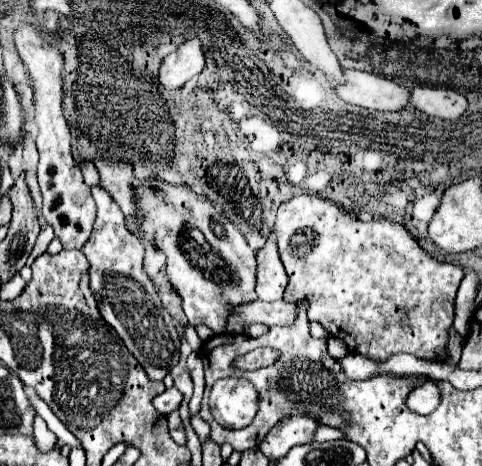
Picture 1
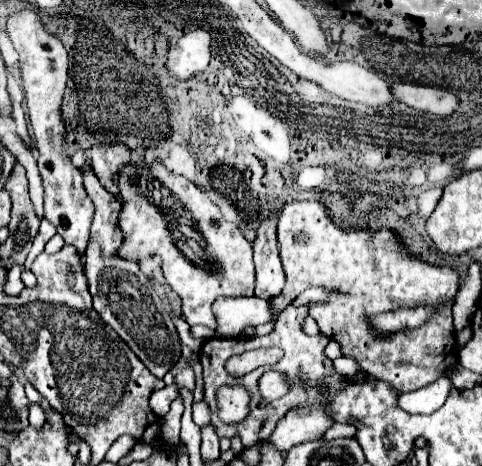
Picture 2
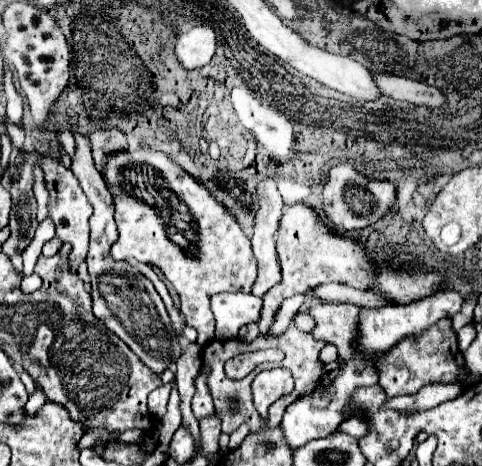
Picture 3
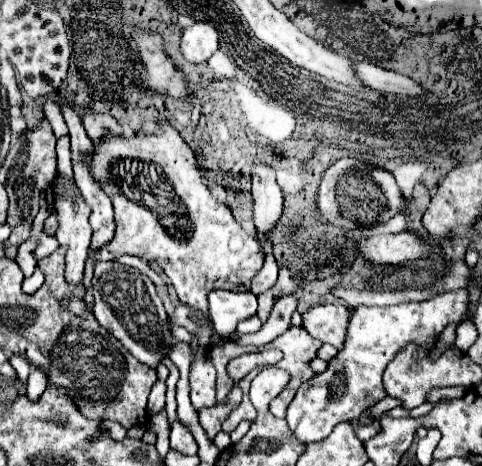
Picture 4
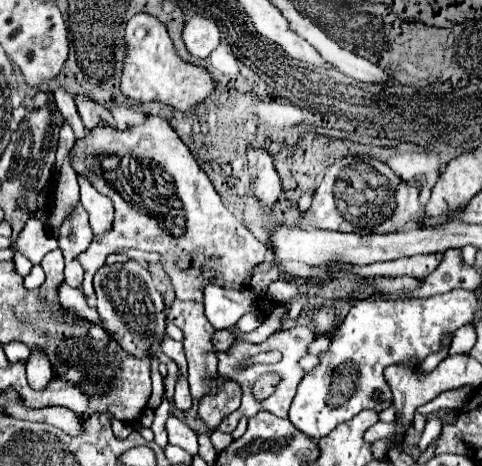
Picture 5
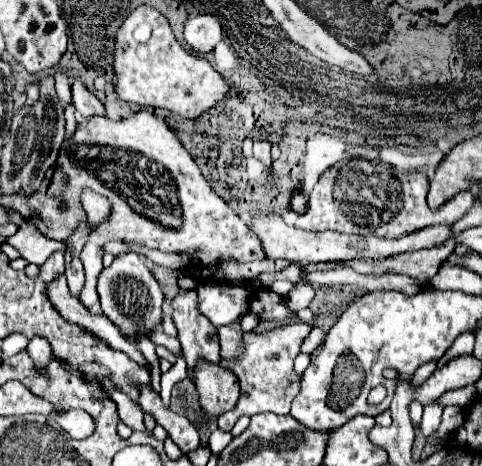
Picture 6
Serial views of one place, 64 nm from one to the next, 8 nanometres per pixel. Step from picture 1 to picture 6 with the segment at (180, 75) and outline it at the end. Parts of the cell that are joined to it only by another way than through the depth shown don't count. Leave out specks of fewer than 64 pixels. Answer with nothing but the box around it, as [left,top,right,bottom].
[184,14,222,54]

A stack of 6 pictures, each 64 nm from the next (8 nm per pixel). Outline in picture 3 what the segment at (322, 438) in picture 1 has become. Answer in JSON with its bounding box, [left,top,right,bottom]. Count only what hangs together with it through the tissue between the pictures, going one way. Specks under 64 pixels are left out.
[340,416,368,440]

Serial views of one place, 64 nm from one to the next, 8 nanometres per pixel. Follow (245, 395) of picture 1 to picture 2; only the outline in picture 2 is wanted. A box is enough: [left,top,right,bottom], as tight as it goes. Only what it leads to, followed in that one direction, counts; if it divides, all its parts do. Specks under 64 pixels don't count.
[218,386,248,424]

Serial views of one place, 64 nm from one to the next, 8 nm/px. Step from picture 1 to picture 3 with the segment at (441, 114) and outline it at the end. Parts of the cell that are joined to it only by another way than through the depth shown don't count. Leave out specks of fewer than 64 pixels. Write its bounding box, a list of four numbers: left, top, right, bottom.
[372,72,446,108]

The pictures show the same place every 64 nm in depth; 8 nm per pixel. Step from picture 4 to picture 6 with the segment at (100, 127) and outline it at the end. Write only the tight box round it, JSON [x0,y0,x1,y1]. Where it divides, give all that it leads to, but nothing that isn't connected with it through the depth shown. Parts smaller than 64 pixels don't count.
[72,78,104,122]

